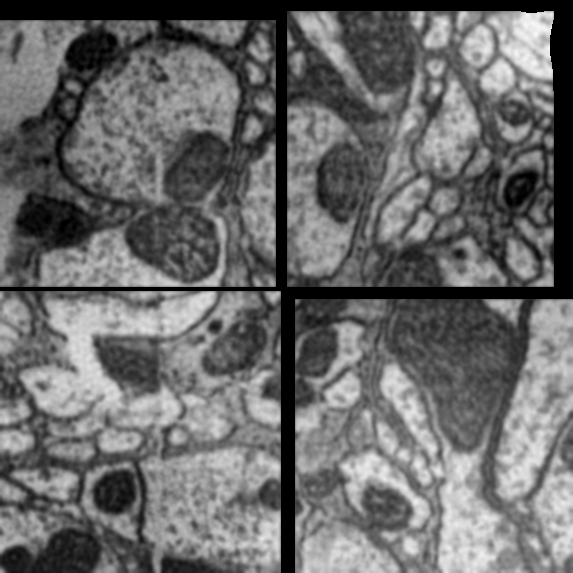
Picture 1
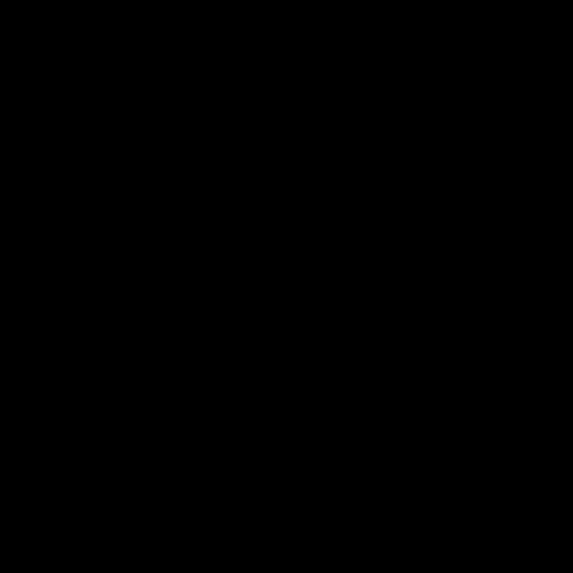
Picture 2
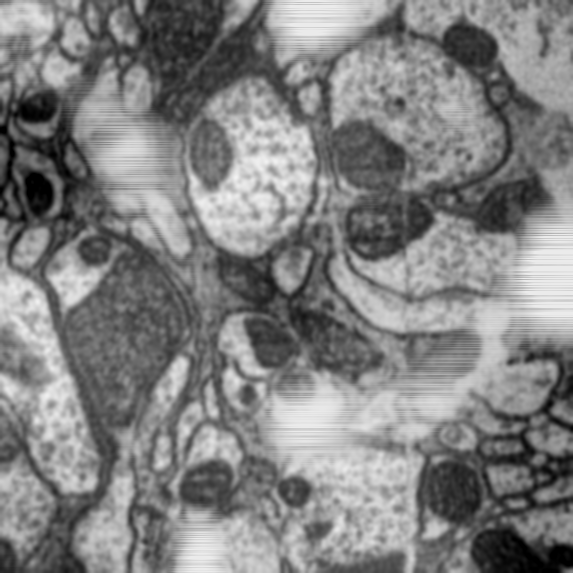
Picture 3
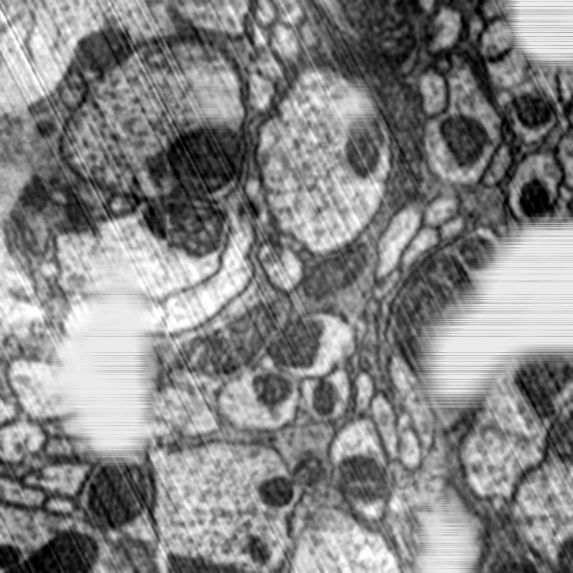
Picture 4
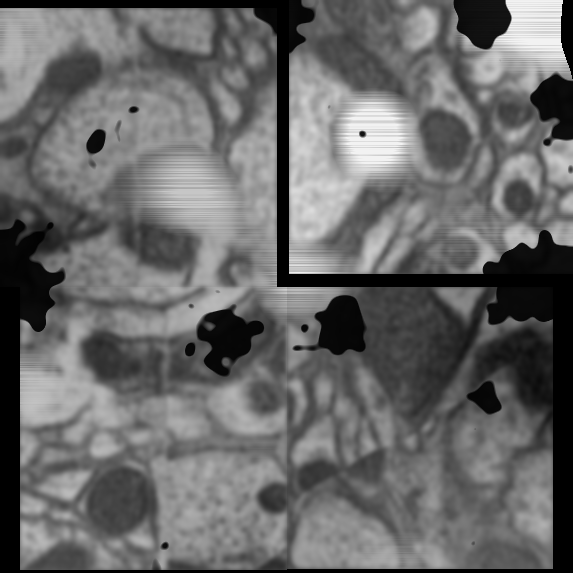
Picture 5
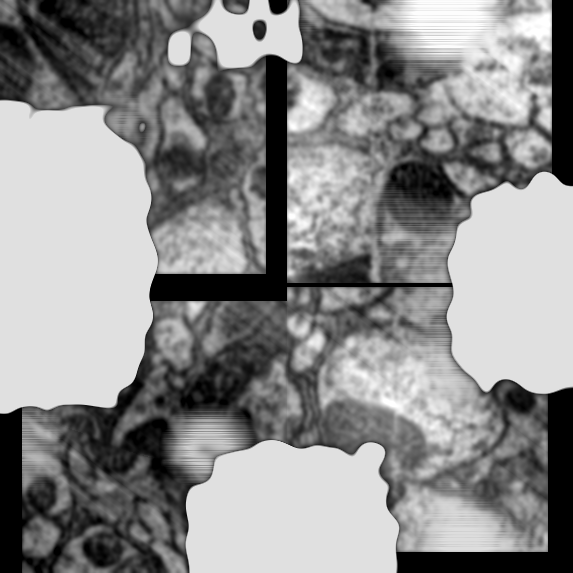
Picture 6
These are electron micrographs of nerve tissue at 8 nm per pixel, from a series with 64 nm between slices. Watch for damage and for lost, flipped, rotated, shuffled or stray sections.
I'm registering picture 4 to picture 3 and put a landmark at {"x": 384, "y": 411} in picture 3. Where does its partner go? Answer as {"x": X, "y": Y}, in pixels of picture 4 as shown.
{"x": 188, "y": 411}

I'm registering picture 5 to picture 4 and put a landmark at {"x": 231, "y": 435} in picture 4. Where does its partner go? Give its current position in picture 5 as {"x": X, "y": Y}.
{"x": 231, "y": 442}

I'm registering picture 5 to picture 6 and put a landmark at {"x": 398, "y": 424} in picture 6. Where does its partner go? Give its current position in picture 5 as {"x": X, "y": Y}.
{"x": 133, "y": 170}

